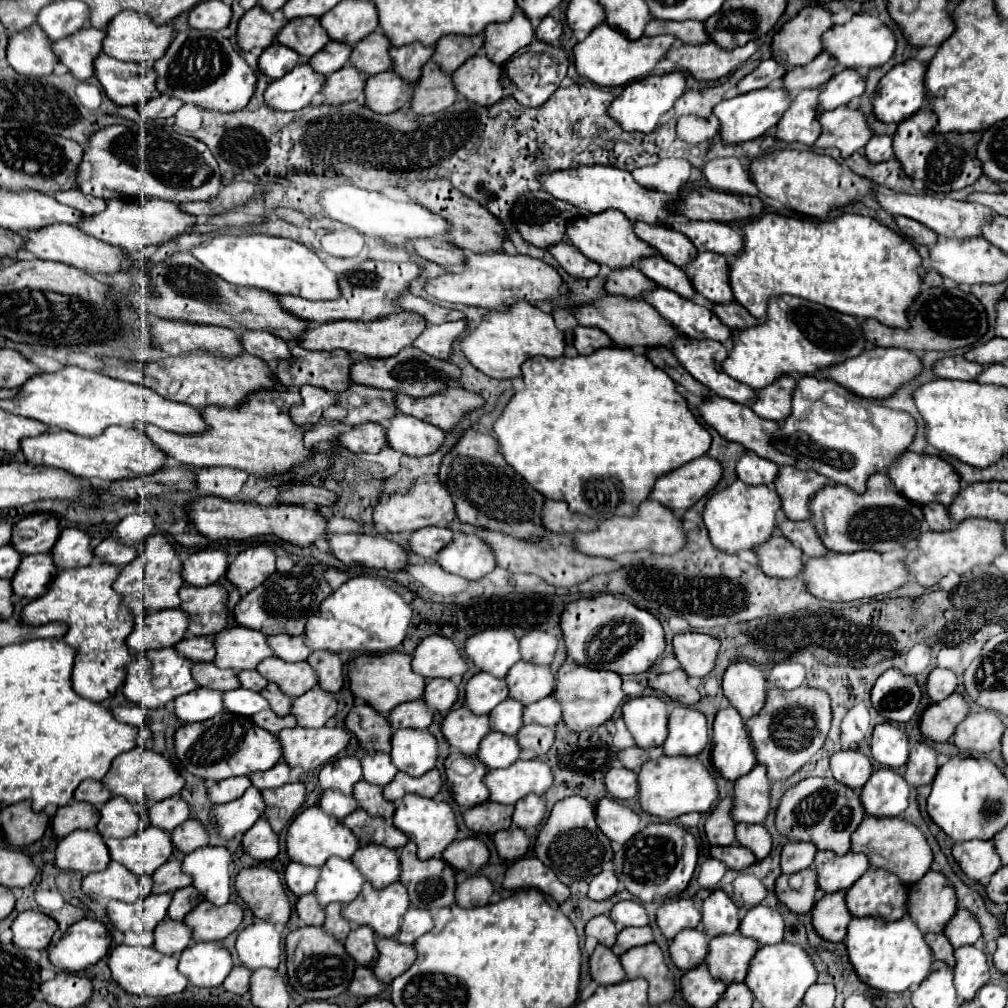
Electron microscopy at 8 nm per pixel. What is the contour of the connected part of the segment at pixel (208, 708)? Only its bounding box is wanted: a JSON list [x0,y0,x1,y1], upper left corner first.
[175,687,225,723]

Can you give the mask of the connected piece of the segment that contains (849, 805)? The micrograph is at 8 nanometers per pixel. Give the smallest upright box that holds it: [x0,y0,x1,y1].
[777,777,865,855]

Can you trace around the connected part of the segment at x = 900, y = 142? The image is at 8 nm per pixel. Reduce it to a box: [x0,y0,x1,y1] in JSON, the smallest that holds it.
[893,109,983,193]

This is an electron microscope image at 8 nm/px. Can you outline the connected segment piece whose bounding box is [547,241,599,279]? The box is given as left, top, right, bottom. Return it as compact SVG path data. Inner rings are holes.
M561 241L555 243L553 247L547 247L547 251L557 259L557 263L573 277L579 279L589 279L595 277L599 273L599 265L591 259L585 259L583 253L579 253L575 247L571 247L569 243Z

